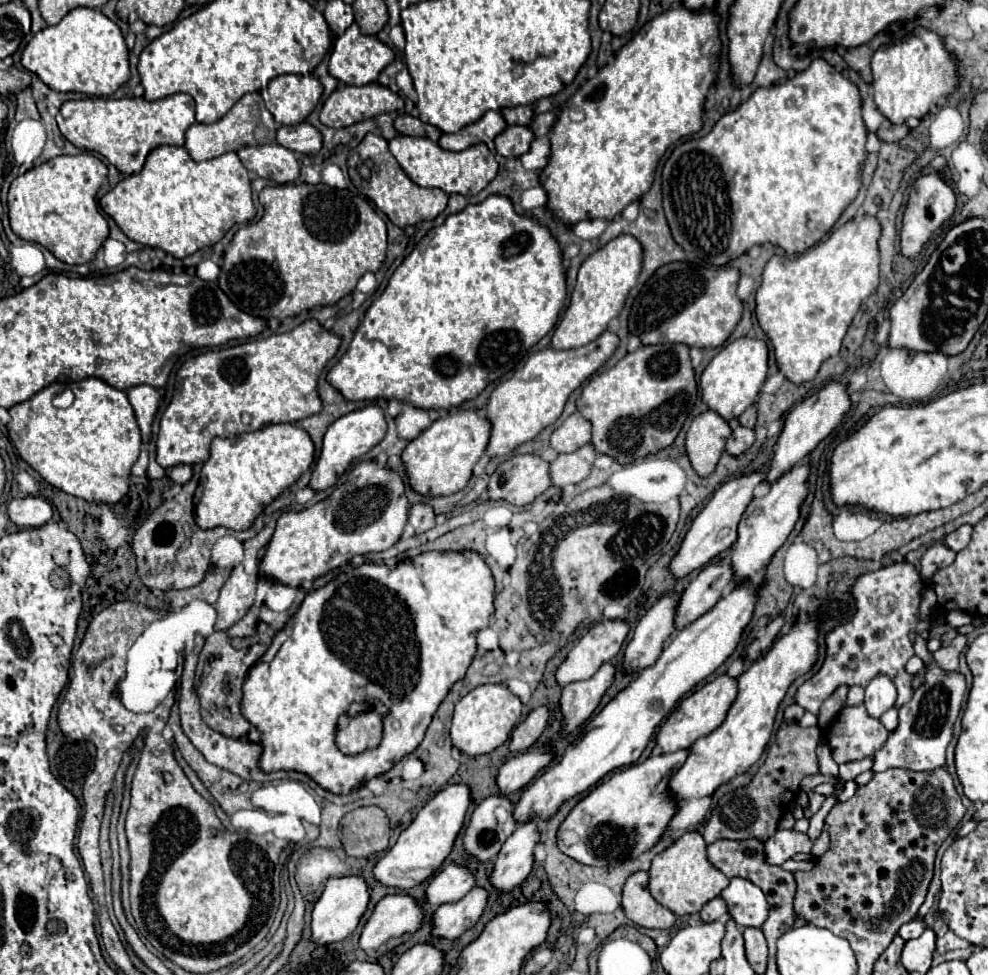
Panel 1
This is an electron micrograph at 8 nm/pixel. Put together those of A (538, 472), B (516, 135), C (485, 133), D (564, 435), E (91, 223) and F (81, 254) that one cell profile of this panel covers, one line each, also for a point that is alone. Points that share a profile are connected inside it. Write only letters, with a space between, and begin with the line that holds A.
A
B
C
D
E F

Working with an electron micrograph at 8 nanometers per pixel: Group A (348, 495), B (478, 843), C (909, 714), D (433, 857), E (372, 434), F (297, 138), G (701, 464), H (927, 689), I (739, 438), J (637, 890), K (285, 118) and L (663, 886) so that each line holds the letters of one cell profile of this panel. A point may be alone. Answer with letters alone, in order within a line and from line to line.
A
B
C H
D
E
F
G
I
J
K
L

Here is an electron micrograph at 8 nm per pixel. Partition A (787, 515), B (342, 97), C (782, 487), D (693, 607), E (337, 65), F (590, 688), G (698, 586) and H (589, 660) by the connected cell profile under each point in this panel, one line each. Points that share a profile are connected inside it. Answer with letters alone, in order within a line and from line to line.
A C
B
D G
E
F
H

